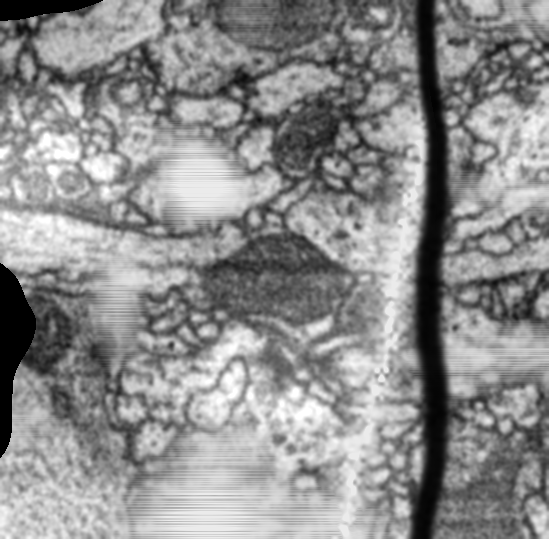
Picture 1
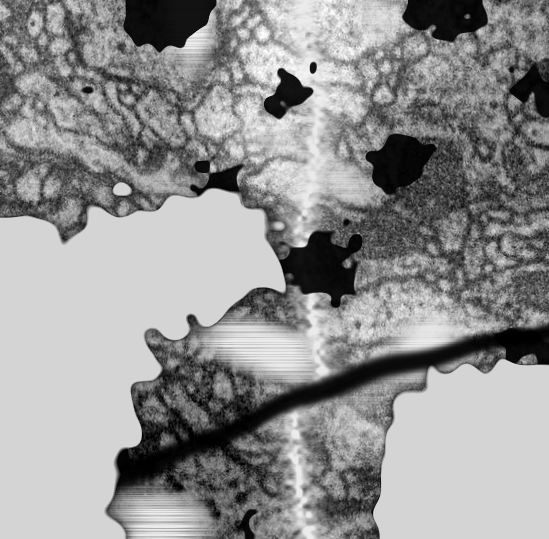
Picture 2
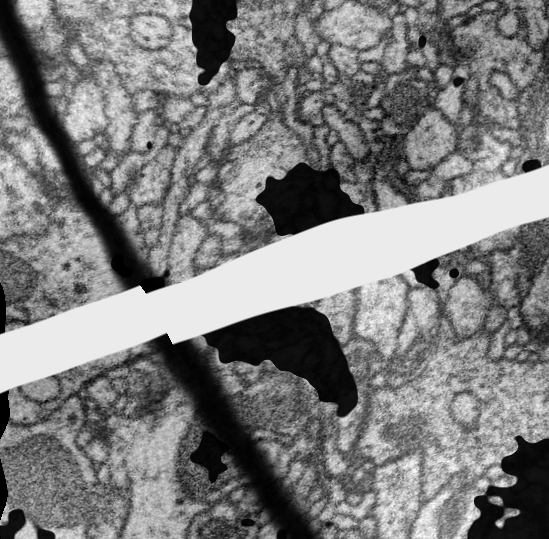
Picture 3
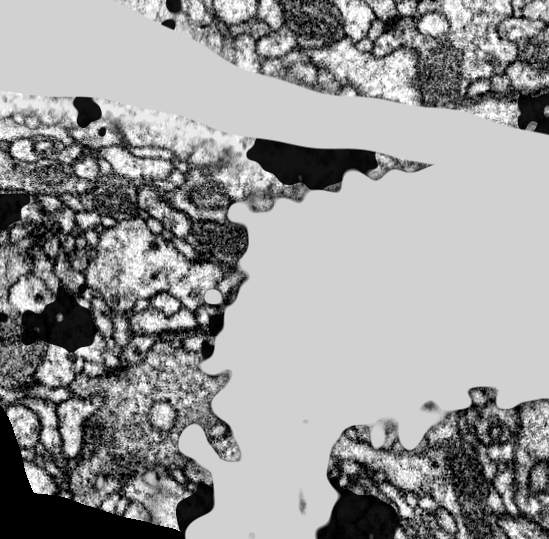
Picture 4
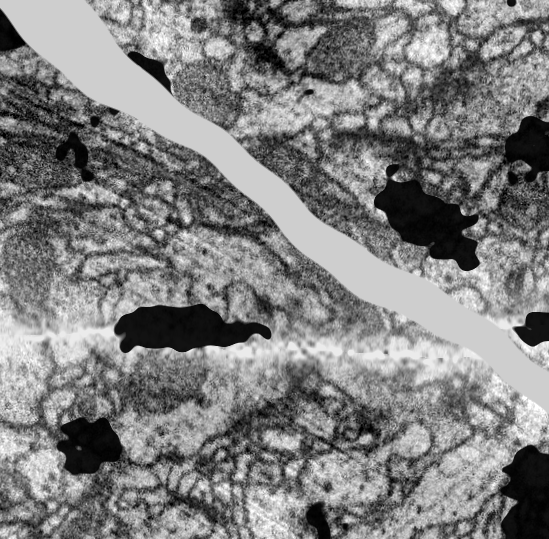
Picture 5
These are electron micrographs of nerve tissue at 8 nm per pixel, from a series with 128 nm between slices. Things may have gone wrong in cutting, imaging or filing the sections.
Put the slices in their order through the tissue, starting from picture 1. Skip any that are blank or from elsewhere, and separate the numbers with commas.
1, 4, 5, 2, 3

